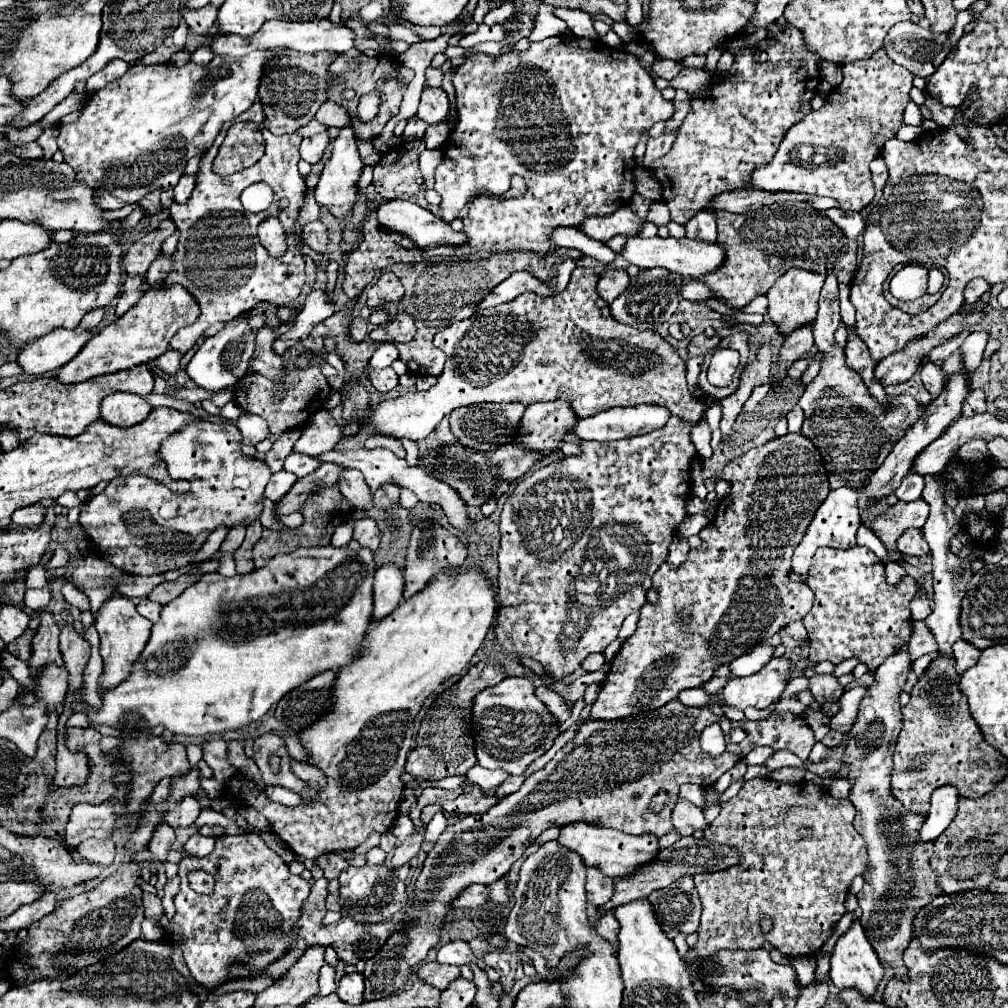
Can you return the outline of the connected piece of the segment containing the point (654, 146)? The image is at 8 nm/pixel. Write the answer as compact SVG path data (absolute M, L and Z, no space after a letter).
M664 133L660 137L650 137L648 143L646 143L646 153L644 153L644 163L642 163L642 169L650 169L650 163L662 155L666 155L672 147L672 141L676 139L676 133Z

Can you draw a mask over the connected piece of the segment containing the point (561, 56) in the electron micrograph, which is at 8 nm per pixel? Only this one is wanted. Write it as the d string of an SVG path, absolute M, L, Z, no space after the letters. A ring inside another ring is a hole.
M560 35L560 37L550 37L538 43L530 43L530 47L526 51L510 51L500 55L498 59L484 55L484 53L476 53L470 55L466 59L466 63L462 63L456 69L454 75L454 87L456 87L456 99L458 99L458 123L454 127L454 131L448 137L448 143L444 143L444 157L442 163L436 167L436 185L434 189L442 195L442 203L440 203L440 217L444 221L452 221L462 207L466 207L466 203L472 201L468 215L462 219L464 223L464 233L468 237L466 245L488 251L486 247L496 247L500 245L500 249L494 249L496 253L510 253L510 251L532 251L540 257L552 253L554 249L558 249L552 243L552 233L556 227L580 227L584 223L584 217L606 217L608 213L620 209L620 205L628 205L630 197L634 195L634 169L636 169L636 161L634 161L634 147L640 141L642 133L650 131L650 127L658 121L666 121L672 117L674 113L674 105L672 101L664 101L662 93L654 87L654 79L650 77L650 73L640 65L638 57L626 51L618 51L618 49L610 49L606 47L602 41L592 41L592 39L580 39L574 35ZM512 175L522 175L526 181L526 193L522 197L512 197L512 199L504 199L500 195L504 195L508 191L510 185L510 177Z

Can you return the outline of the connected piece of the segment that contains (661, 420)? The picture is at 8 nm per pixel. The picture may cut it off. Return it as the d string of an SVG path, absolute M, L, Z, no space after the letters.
M636 405L634 409L606 409L596 413L594 417L580 419L578 425L574 427L574 435L584 439L584 441L616 441L616 439L628 439L636 435L644 435L650 431L656 431L668 423L668 409L660 409L660 405Z

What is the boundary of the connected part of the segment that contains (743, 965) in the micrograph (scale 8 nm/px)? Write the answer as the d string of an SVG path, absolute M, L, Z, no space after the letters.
M754 949L754 951L720 951L714 957L708 957L720 963L722 967L722 975L712 975L708 977L708 981L716 987L730 987L734 991L740 991L742 997L746 997L750 1003L760 1003L766 1001L770 1005L770 1001L776 995L782 997L792 997L796 999L800 995L800 983L796 977L796 971L790 965L778 965L770 959L770 953L764 949Z

